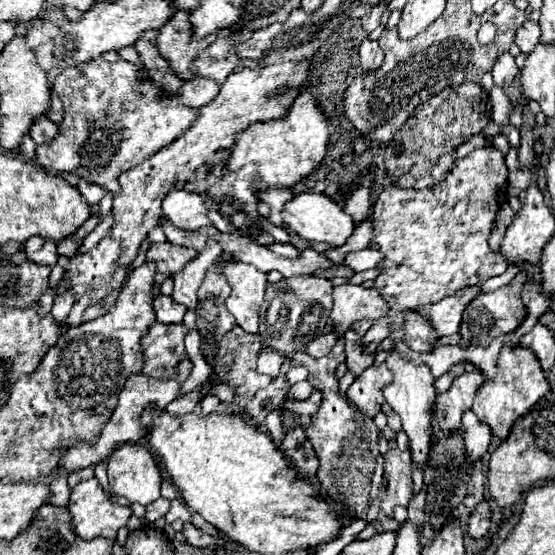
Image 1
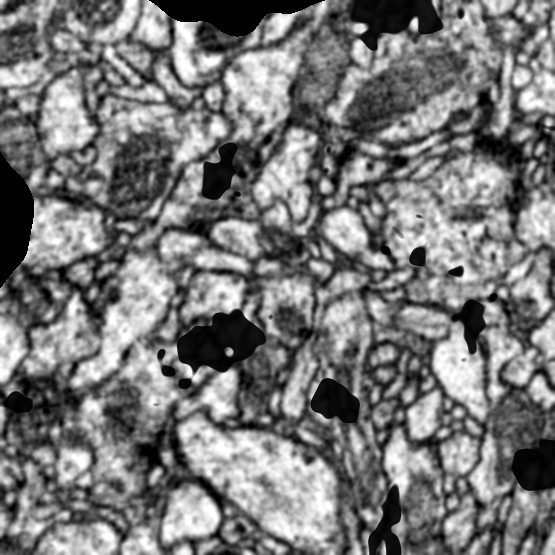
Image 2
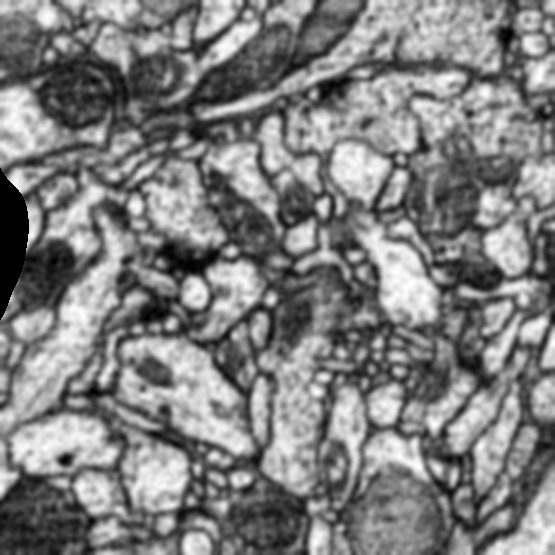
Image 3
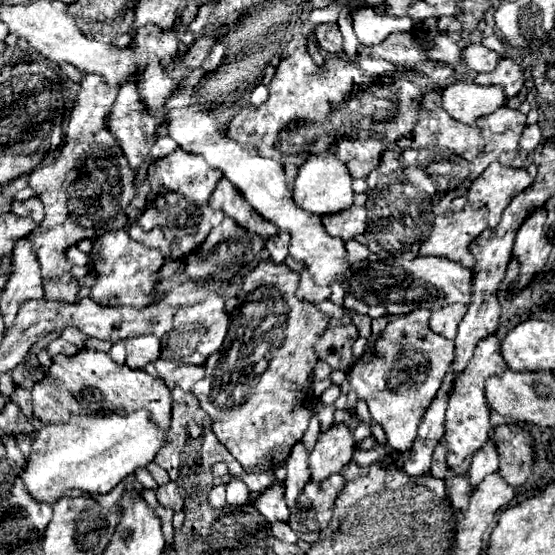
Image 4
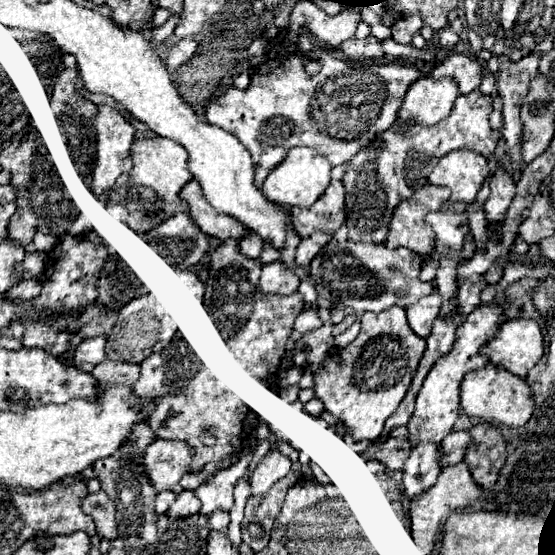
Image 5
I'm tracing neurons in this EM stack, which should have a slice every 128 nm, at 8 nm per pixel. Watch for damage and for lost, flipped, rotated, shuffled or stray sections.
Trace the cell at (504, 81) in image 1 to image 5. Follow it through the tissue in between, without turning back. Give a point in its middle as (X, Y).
(448, 37)

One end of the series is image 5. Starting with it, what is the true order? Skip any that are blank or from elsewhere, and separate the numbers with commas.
5, 4, 3, 2, 1

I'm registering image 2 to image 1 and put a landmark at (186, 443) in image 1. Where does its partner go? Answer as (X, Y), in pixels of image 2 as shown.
(248, 469)

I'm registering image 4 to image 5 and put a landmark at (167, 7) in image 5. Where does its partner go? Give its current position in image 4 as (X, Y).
(185, 26)

